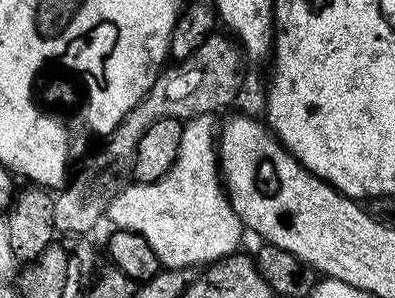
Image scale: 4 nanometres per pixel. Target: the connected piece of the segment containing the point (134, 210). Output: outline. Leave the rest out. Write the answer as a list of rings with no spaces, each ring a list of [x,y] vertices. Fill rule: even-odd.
[[[208,113],[186,120],[181,133],[181,149],[177,149],[177,161],[173,161],[169,173],[152,183],[132,182],[124,187],[107,210],[106,218],[112,219],[118,230],[141,233],[141,237],[153,245],[153,253],[157,253],[164,268],[195,267],[199,263],[210,265],[216,259],[236,254],[240,250],[239,242],[245,236],[243,222],[237,217],[225,194],[225,184],[219,170],[215,119],[214,114]]]

